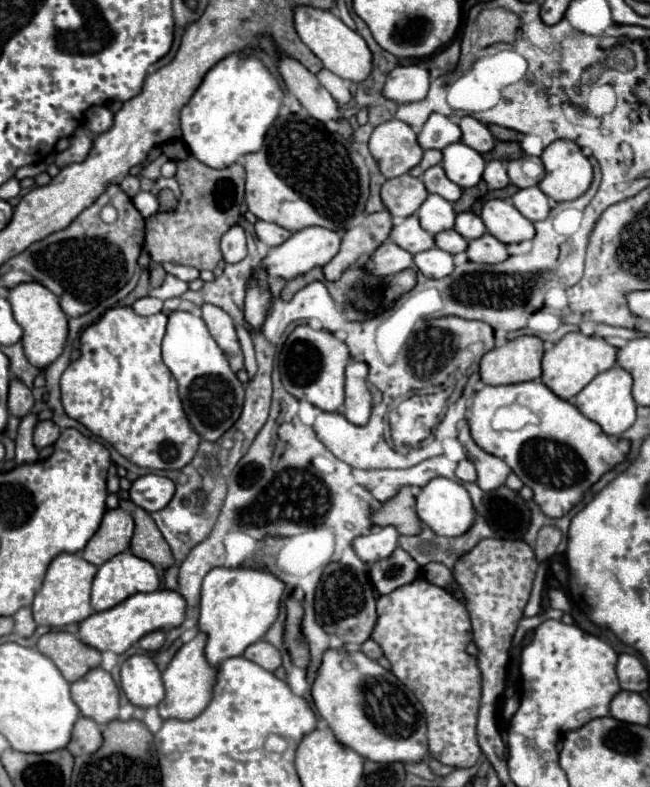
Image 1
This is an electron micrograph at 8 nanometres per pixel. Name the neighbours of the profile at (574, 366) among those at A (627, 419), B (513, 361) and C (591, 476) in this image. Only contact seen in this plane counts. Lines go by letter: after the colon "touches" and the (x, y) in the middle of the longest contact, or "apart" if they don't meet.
A: touches (590, 381)
B: touches (541, 363)
C: touches (554, 392)

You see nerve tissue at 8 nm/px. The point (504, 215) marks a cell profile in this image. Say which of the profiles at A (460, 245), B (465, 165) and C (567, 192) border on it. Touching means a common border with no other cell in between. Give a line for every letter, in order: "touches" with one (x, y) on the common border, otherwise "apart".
A: apart
B: apart
C: apart

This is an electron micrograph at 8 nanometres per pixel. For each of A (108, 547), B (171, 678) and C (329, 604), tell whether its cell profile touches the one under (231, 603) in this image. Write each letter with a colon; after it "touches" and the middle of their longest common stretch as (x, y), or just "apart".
A: apart
B: touches (203, 649)
C: apart

